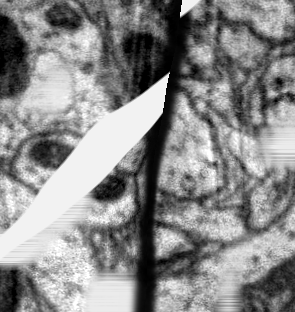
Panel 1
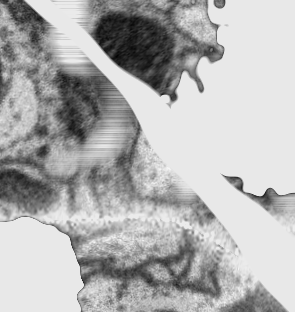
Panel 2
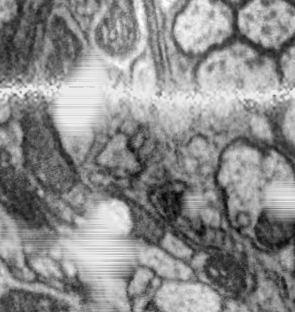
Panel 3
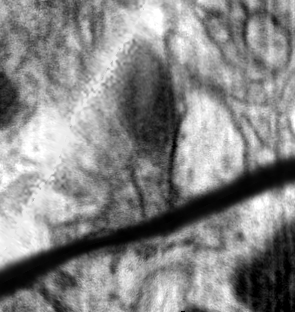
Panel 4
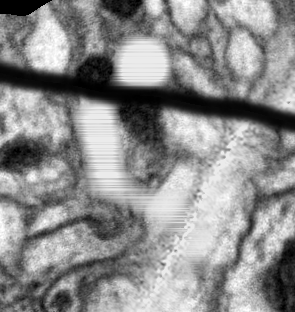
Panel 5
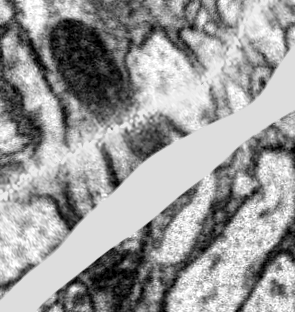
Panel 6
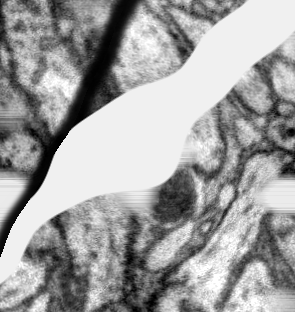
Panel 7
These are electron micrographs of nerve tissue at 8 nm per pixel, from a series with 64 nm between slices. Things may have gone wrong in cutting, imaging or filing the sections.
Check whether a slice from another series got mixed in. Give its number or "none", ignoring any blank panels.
3

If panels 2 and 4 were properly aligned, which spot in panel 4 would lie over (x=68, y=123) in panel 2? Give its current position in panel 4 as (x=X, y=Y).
(x=101, y=132)

